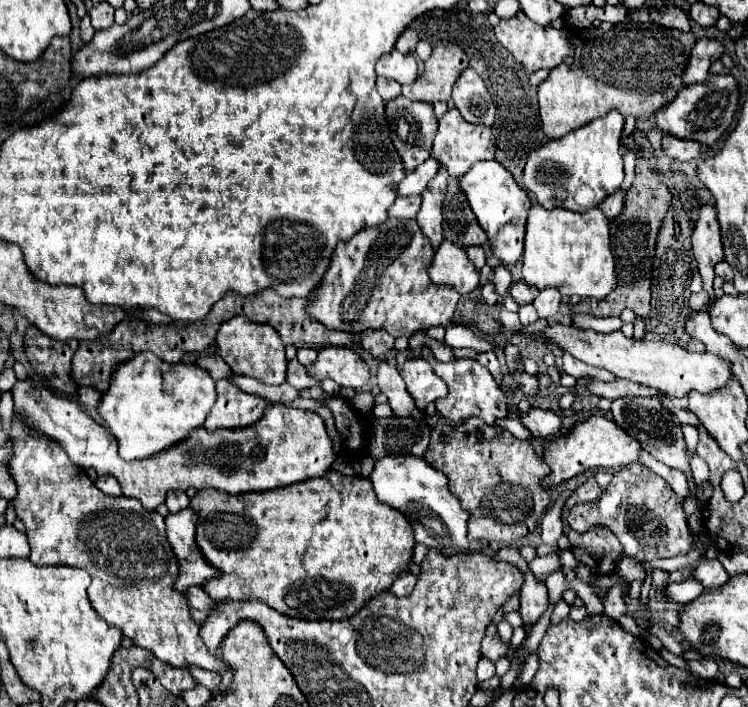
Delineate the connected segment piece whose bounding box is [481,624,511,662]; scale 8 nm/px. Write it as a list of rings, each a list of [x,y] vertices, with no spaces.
[[[491,624],[491,626],[487,628],[485,638],[483,638],[481,654],[483,654],[485,658],[489,658],[491,662],[497,662],[499,658],[507,656],[509,652],[511,652],[511,644],[509,644],[509,642],[503,642],[503,640],[499,638],[499,634],[497,634],[495,624]]]

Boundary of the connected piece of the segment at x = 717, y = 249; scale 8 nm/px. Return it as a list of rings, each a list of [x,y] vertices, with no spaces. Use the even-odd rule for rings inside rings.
[[[711,204],[701,208],[691,240],[693,240],[693,256],[699,264],[699,274],[703,278],[703,290],[713,296],[713,278],[715,278],[713,268],[717,262],[723,260],[723,244],[717,212]]]

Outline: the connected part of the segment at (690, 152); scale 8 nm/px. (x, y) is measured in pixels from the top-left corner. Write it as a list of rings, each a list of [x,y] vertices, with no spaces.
[[[663,136],[663,150],[677,160],[693,160],[701,154],[703,144],[695,142],[695,140],[683,140],[677,136]]]

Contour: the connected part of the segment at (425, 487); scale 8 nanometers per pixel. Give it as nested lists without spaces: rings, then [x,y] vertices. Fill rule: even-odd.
[[[385,456],[375,462],[375,470],[371,472],[371,482],[375,494],[381,502],[401,510],[413,530],[419,544],[441,552],[443,556],[455,554],[481,554],[483,542],[467,538],[467,522],[469,512],[461,508],[459,498],[449,490],[449,480],[443,472],[429,466],[423,458],[415,456]]]

